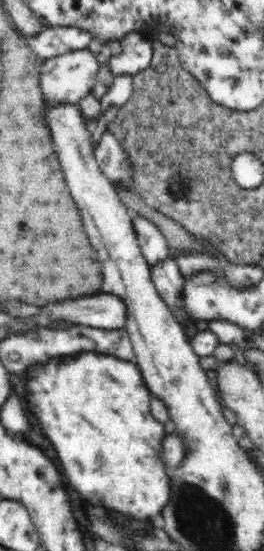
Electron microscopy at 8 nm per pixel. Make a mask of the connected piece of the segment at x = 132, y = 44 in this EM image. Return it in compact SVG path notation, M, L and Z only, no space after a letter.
M132 32L120 40L122 53L109 59L110 73L114 77L129 73L134 75L150 67L152 61L152 42L140 32Z

